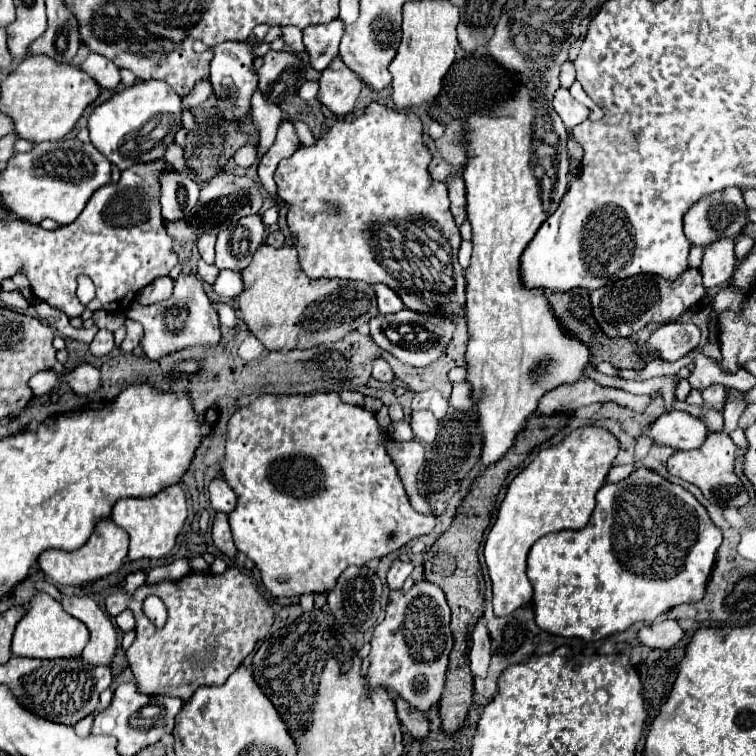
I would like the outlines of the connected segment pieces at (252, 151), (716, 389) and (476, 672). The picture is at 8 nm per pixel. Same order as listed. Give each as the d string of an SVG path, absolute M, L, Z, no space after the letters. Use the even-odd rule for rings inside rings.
M244 145L244 147L240 147L240 149L234 153L234 161L236 161L238 167L248 169L250 165L254 165L256 153L258 153L258 149L256 149L254 145Z
M710 385L702 391L702 395L704 395L704 407L714 407L718 411L724 409L724 405L720 405L720 403L724 403L722 401L724 399L724 387L722 385Z
M476 623L472 631L472 647L470 647L470 669L474 677L484 677L490 663L490 637L484 623Z

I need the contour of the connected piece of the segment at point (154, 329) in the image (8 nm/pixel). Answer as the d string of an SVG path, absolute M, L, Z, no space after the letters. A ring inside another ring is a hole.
M180 273L180 277L174 283L172 297L168 301L148 305L148 307L136 305L130 309L128 317L142 323L142 327L144 327L140 347L148 359L160 359L162 355L168 355L168 353L174 353L174 351L180 351L180 349L192 347L192 345L208 345L208 343L216 345L222 337L218 313L216 313L214 305L210 303L210 299L206 297L206 293L202 289L202 281L194 273ZM182 313L188 313L186 323L180 321Z

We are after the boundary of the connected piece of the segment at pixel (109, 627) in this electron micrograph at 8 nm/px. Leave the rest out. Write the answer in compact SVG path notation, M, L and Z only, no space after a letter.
M64 595L62 607L72 617L80 619L90 631L90 641L82 651L84 661L92 665L110 665L116 645L118 645L116 643L118 633L110 617L88 595L72 595L72 597Z

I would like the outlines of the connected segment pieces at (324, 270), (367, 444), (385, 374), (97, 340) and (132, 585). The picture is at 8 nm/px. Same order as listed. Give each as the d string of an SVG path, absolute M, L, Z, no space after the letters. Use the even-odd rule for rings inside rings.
M372 103L370 109L354 119L352 123L346 123L346 127L332 127L332 141L318 141L312 147L304 147L300 145L298 151L288 157L282 159L276 167L274 173L274 181L278 187L278 195L280 199L284 199L290 205L288 211L288 227L292 229L292 233L296 235L296 243L294 247L300 253L300 265L302 269L310 275L310 277L338 277L338 279L360 279L366 281L370 285L374 283L384 283L388 285L394 293L398 293L398 297L402 299L404 307L416 313L442 313L448 319L458 319L462 309L464 309L464 293L466 293L466 277L462 267L458 265L456 253L460 247L460 231L452 219L450 213L450 201L448 201L448 189L444 183L434 183L430 173L428 173L428 163L430 163L430 151L424 147L422 143L422 123L420 119L410 111L398 111L398 109L390 109L386 105L380 103Z
M334 391L310 395L310 397L296 395L296 397L282 397L282 399L272 397L272 395L264 395L264 397L256 399L254 403L250 403L248 407L234 413L228 423L228 441L226 441L226 457L222 461L222 477L236 491L236 497L238 497L234 511L228 515L236 549L240 553L248 555L256 563L256 567L262 573L262 583L276 597L294 597L294 595L304 595L310 591L316 591L316 593L330 591L336 585L338 575L348 565L366 565L374 557L378 557L378 559L386 557L386 555L394 553L396 549L408 545L412 539L422 537L422 533L428 535L434 529L434 517L422 515L422 513L414 511L414 507L410 505L408 495L404 491L404 485L400 481L400 475L396 471L396 465L388 457L386 447L382 443L382 431L376 423L374 413L364 407L344 403L340 399L340 395ZM280 575L288 575L288 581L280 583L278 581Z
M376 359L374 361L374 369L372 369L372 377L378 381L392 381L394 373L390 369L390 365L384 359Z
M100 329L98 335L94 337L94 341L90 343L90 351L92 351L92 355L102 357L102 355L110 353L112 349L114 349L114 335L112 335L112 331Z
M138 569L138 571L132 571L128 577L126 577L126 591L132 593L134 589L138 589L144 581L146 581L146 571L144 569Z

